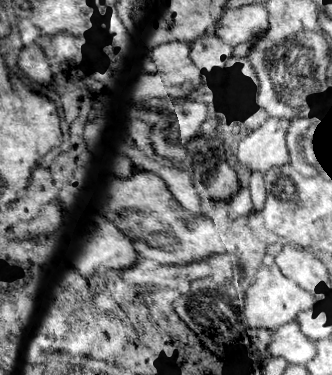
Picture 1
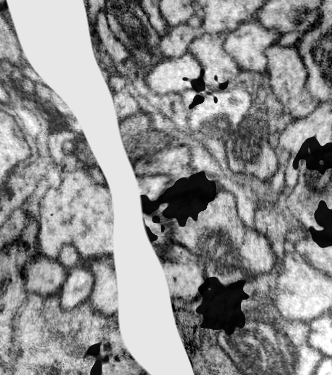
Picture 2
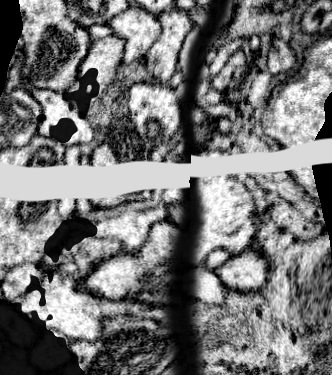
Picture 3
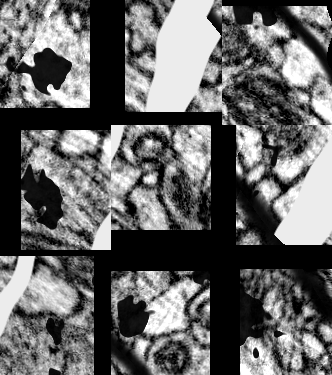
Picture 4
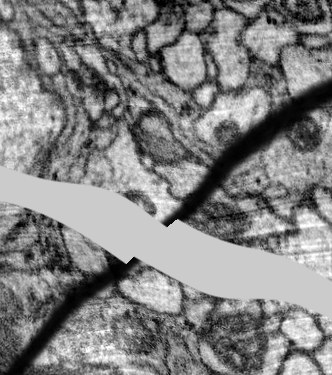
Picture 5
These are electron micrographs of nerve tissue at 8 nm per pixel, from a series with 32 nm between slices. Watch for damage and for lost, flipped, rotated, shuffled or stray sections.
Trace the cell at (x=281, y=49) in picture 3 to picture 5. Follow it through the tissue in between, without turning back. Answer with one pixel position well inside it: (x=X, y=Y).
(x=49, y=62)

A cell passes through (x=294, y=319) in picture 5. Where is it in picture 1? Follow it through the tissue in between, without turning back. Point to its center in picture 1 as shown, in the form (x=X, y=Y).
(x=287, y=341)

